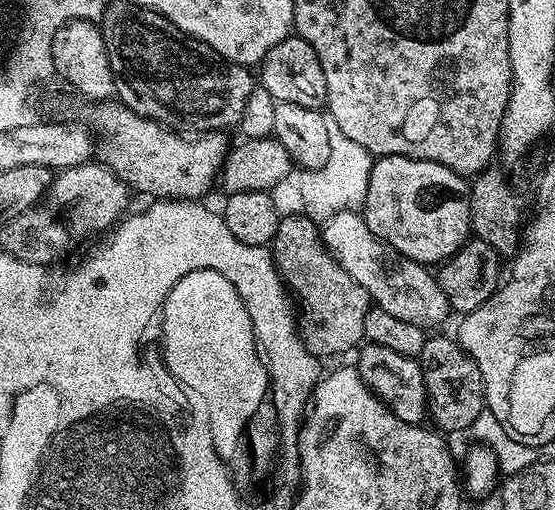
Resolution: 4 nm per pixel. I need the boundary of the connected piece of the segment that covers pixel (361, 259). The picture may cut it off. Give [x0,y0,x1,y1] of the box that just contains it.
[321,210,449,328]

